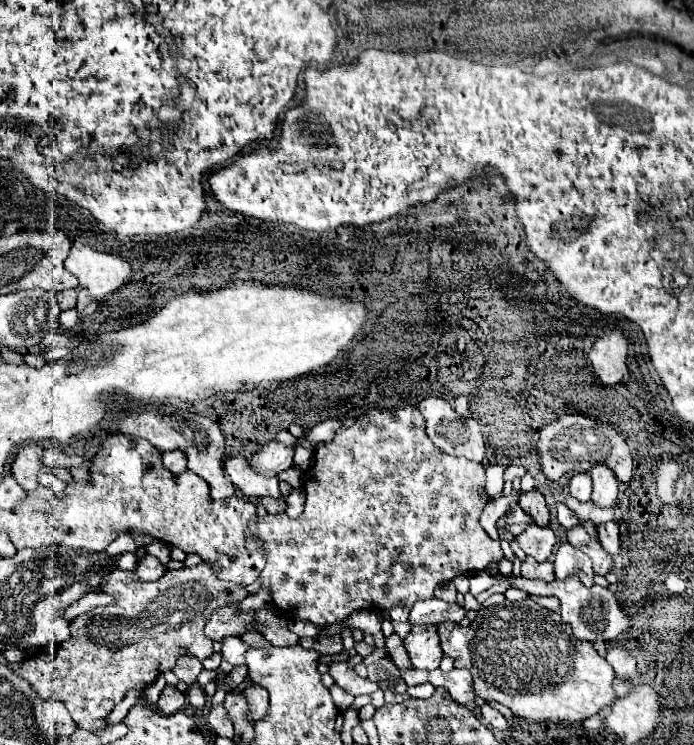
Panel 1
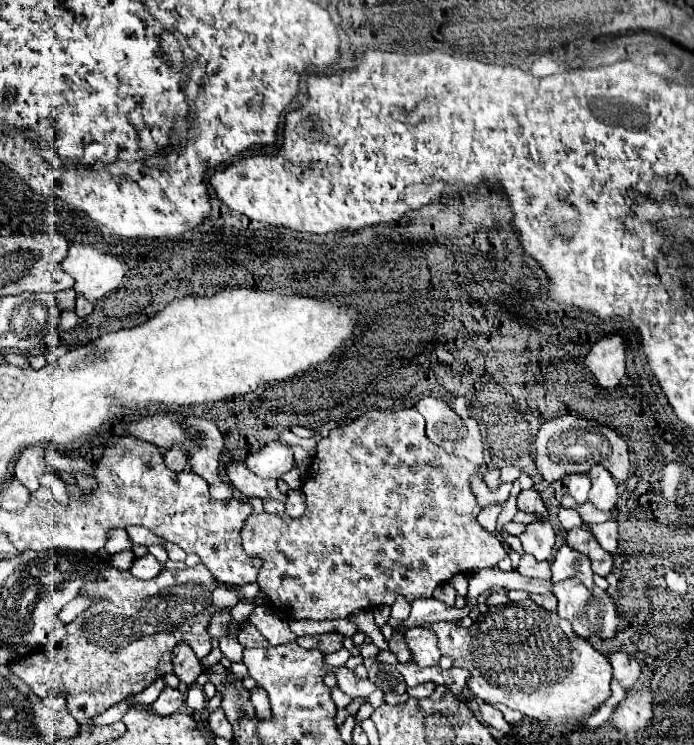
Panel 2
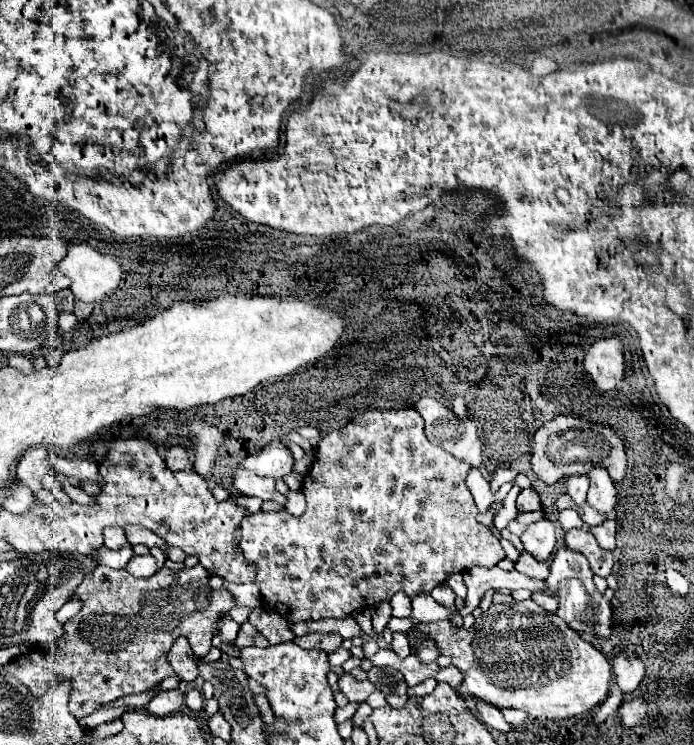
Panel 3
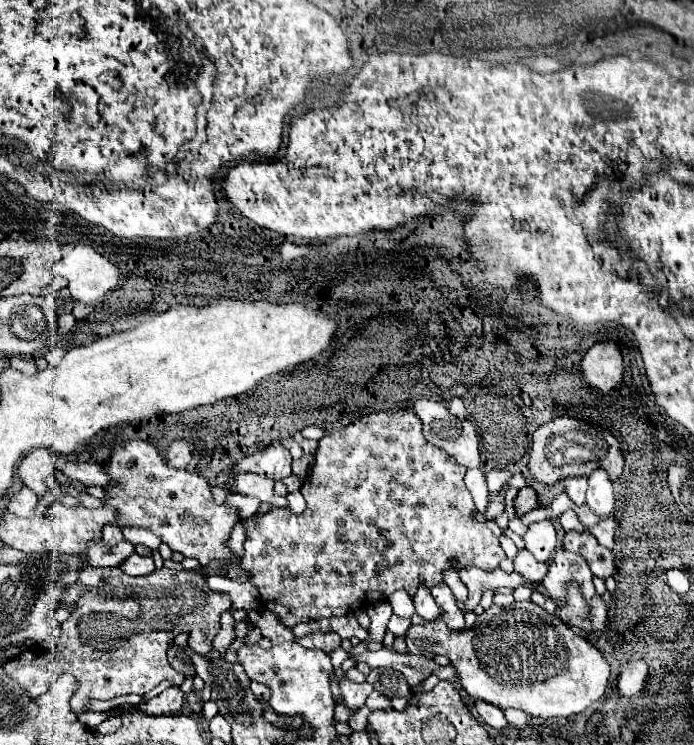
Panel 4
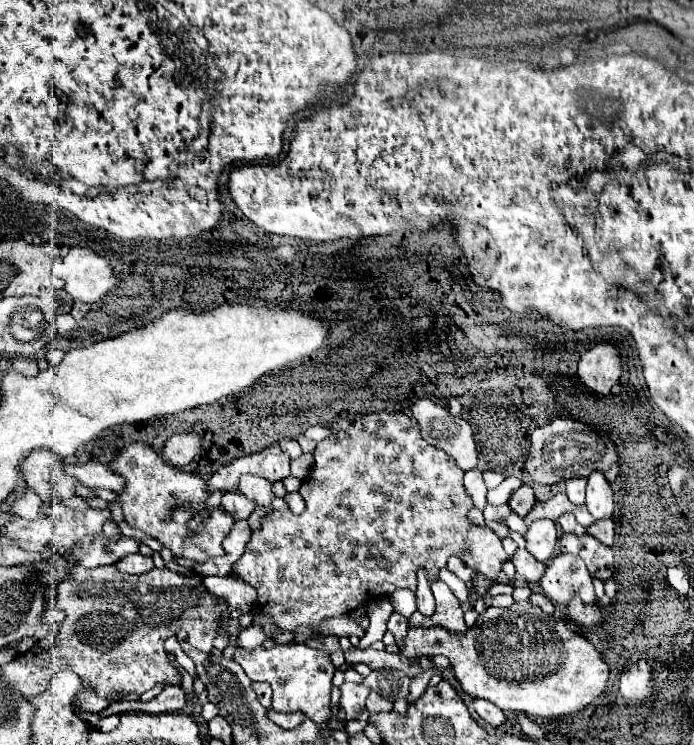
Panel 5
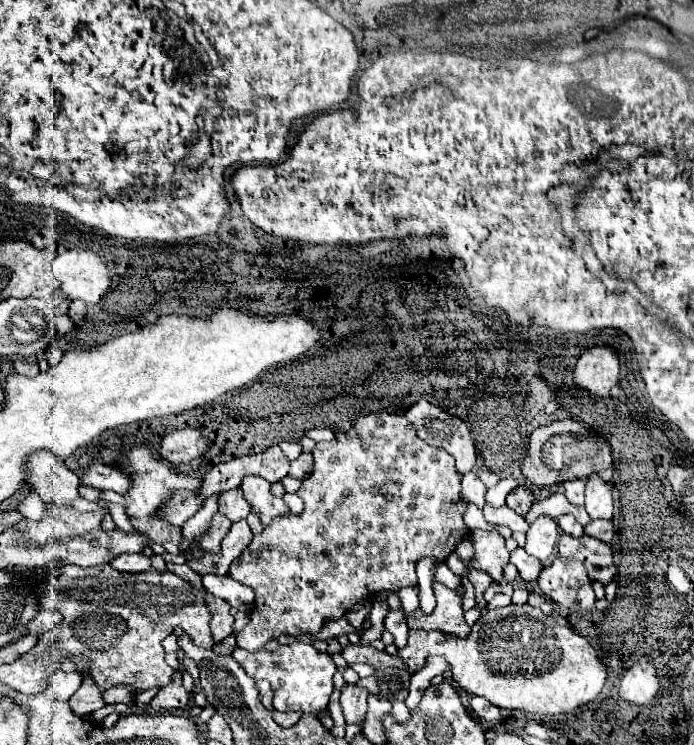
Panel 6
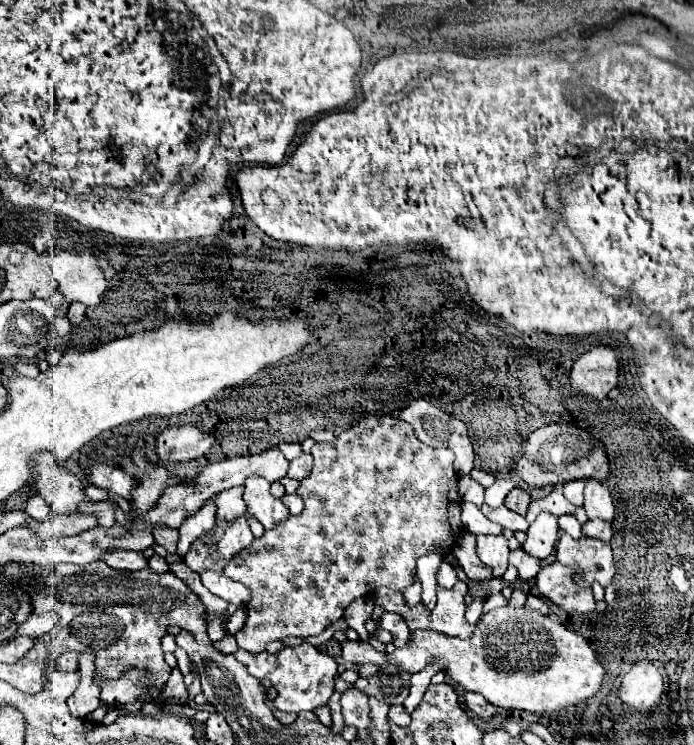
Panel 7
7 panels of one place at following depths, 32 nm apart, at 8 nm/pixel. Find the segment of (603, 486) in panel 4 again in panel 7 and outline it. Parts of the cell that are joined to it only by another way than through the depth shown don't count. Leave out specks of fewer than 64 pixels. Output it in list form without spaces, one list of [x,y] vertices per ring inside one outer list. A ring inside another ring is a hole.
[[[588,480],[584,488],[584,510],[590,520],[606,520],[614,518],[614,504],[608,488],[598,480]]]

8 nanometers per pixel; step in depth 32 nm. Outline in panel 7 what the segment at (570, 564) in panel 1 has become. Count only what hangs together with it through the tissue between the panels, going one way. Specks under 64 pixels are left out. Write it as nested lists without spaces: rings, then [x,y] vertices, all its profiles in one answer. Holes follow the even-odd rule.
[[[548,564],[544,566],[536,578],[534,578],[536,590],[540,594],[554,602],[558,608],[562,608],[566,614],[590,614],[594,612],[594,598],[592,590],[578,590],[572,584],[572,568],[564,568],[562,564]]]

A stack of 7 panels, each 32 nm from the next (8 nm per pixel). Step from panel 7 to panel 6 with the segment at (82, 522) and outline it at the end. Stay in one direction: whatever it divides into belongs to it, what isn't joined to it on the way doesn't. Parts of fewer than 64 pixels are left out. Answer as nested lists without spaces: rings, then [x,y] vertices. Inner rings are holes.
[[[48,504],[48,516],[40,522],[22,520],[16,528],[26,532],[30,540],[36,544],[44,544],[48,540],[62,540],[82,536],[94,528],[100,528],[104,512],[76,512],[76,510],[60,510]]]

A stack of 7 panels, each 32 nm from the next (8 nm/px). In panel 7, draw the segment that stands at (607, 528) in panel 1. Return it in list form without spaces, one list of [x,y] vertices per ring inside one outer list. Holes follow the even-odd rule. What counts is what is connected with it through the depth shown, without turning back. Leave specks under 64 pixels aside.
[[[590,520],[590,522],[582,524],[582,534],[590,536],[590,538],[604,540],[604,542],[610,542],[610,538],[612,538],[612,524],[610,522],[602,522],[602,520]]]

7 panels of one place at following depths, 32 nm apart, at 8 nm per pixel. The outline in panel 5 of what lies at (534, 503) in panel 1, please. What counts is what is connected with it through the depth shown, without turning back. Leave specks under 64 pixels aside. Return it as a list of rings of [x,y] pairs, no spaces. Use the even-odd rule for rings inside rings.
[[[520,486],[520,488],[508,498],[508,506],[510,506],[518,516],[522,516],[522,518],[532,510],[534,502],[536,502],[536,498],[534,498],[534,492],[532,492],[530,486]]]

